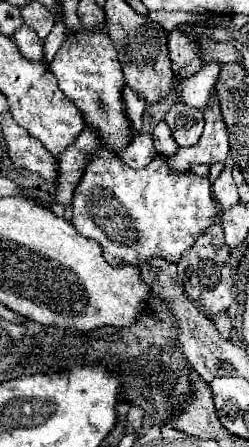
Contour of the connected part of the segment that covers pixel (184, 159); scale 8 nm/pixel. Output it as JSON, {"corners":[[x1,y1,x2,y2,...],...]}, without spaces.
{"corners":[[212,92,212,104,204,112,206,116,206,126,204,132,198,140,196,146,190,148,178,148,174,156,166,156,166,162,170,170,186,174,194,164,214,164,214,162,224,162,228,156,228,136,226,136,226,126,220,116,220,106,216,92]]}

